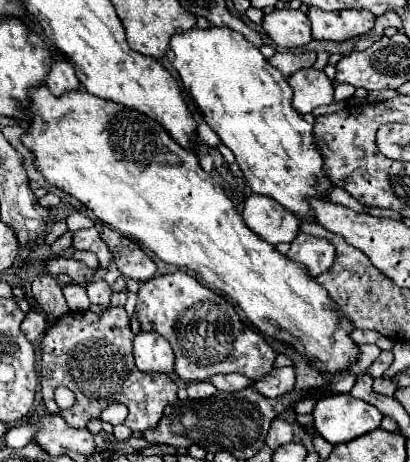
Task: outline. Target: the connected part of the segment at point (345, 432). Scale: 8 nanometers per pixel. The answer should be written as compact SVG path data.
M328 395L318 399L314 409L316 431L332 445L348 443L380 427L382 415L370 403L352 395Z

